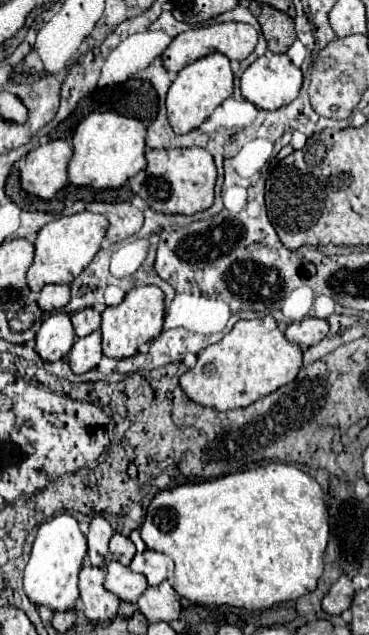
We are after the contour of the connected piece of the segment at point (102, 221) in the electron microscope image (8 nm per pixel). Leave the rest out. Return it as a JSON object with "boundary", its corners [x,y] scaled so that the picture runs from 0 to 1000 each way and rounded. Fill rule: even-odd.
{"boundary":[[[211,334],[195,340],[168,340],[125,353],[92,381],[98,403],[76,425],[76,450],[87,460],[108,460],[125,447],[190,447],[260,403],[271,384],[293,362],[293,343],[260,334]]]}

